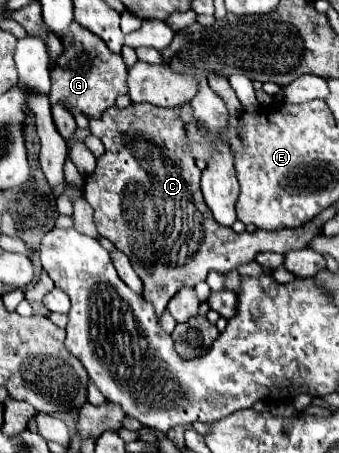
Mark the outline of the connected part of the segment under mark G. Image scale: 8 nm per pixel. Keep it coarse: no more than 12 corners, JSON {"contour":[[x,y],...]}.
{"contour":[[76,21],[50,69],[50,103],[100,119],[126,65]]}

